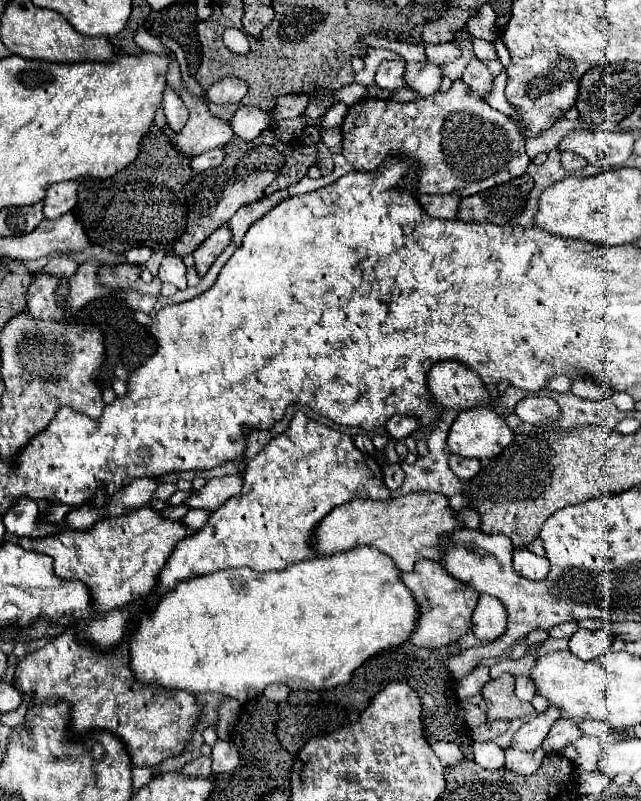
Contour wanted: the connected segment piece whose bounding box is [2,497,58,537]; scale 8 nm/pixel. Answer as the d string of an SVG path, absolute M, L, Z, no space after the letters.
M28 497L16 499L14 505L2 517L4 517L6 529L18 537L46 537L46 535L58 533L54 531L52 525L44 525L38 521L36 503Z

